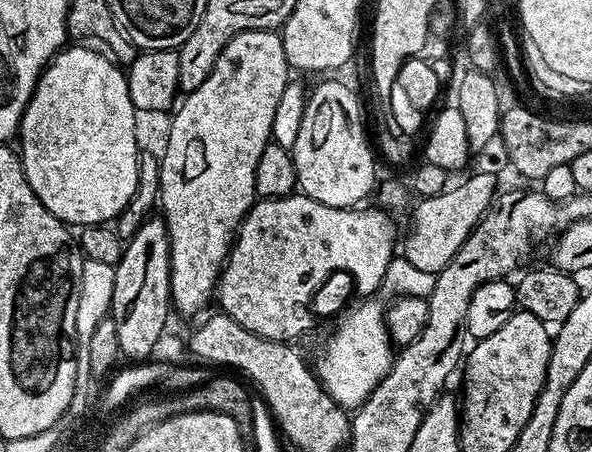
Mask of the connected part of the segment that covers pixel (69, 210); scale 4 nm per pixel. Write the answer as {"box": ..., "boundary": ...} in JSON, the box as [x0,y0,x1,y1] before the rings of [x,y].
{"box":[20,42,138,226],"boundary":[[[78,42],[73,46],[63,47],[50,59],[50,63],[42,71],[42,77],[38,80],[38,85],[34,87],[32,98],[22,115],[20,125],[20,140],[22,136],[22,148],[20,155],[22,157],[22,169],[40,202],[53,216],[62,221],[67,226],[85,226],[88,224],[104,224],[117,221],[118,215],[126,209],[132,194],[136,194],[136,178],[138,177],[138,143],[136,142],[136,118],[134,117],[136,109],[132,98],[128,94],[128,82],[126,73],[109,56],[103,54],[97,47],[87,46],[85,43]]]}

